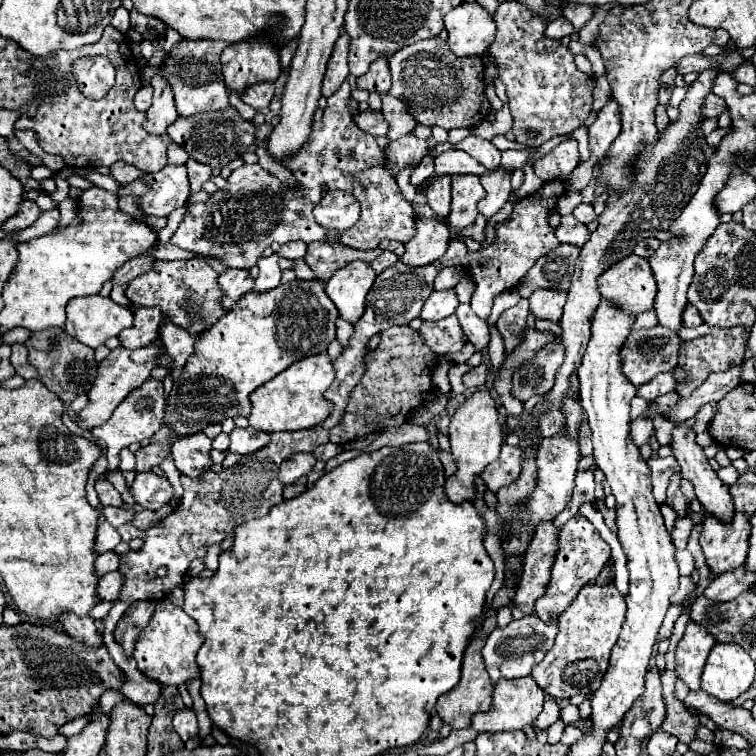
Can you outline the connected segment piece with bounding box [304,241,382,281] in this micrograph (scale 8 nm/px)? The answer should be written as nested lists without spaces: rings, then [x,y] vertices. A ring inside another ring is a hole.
[[[310,243],[308,253],[306,253],[306,263],[308,267],[318,275],[320,281],[328,281],[332,273],[340,267],[346,267],[350,261],[362,259],[366,263],[374,261],[382,251],[372,249],[372,251],[360,251],[352,247],[344,247],[342,243]]]

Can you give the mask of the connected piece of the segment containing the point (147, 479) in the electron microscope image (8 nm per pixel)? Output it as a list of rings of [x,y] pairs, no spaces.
[[[138,473],[132,483],[132,493],[138,505],[142,505],[148,511],[158,511],[162,505],[166,505],[174,493],[168,479],[162,479],[158,475],[150,473]]]

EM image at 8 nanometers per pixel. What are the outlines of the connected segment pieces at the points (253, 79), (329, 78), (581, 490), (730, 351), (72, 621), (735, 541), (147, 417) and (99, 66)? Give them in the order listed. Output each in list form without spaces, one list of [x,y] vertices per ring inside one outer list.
[[[260,39],[226,47],[220,61],[226,89],[238,95],[256,83],[274,83],[282,71],[278,51],[272,51],[272,47],[268,47],[268,43],[260,43]]]
[[[340,35],[340,39],[334,45],[332,57],[326,67],[326,75],[322,81],[322,95],[330,97],[348,77],[348,35]]]
[[[592,463],[590,469],[578,471],[574,495],[572,495],[570,503],[566,505],[566,509],[564,509],[560,515],[556,515],[556,519],[554,519],[554,523],[556,523],[558,527],[562,527],[568,519],[572,519],[572,517],[578,513],[578,507],[580,507],[582,503],[592,503],[592,501],[594,501],[594,489],[596,489],[594,471],[596,471],[596,469],[598,469],[598,465]]]
[[[710,329],[708,335],[680,345],[678,367],[690,373],[708,375],[712,371],[726,371],[744,363],[744,351],[750,337],[750,329]]]
[[[64,613],[60,619],[58,619],[64,627],[64,631],[80,641],[84,641],[86,645],[92,645],[92,647],[100,647],[102,645],[102,639],[100,639],[100,633],[96,631],[96,625],[94,625],[94,619],[90,617],[76,617],[74,613]]]
[[[734,513],[730,523],[722,523],[716,517],[702,521],[700,545],[706,563],[718,575],[744,565],[748,555],[750,521],[744,513]]]
[[[146,379],[138,389],[134,389],[112,413],[112,417],[108,419],[108,423],[100,425],[98,429],[92,429],[92,435],[102,439],[106,443],[106,457],[108,457],[108,469],[116,469],[118,467],[118,453],[122,447],[128,447],[136,441],[144,441],[148,437],[152,437],[160,425],[162,425],[162,417],[164,417],[164,407],[166,407],[166,399],[164,399],[164,387],[162,381],[156,379]]]
[[[102,56],[80,59],[80,63],[72,67],[72,73],[88,99],[102,99],[115,83],[114,66]]]

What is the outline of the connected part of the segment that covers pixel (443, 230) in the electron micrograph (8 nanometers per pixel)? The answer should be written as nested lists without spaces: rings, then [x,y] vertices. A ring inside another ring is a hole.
[[[416,217],[416,233],[414,237],[406,243],[406,253],[404,253],[404,263],[408,265],[428,265],[440,255],[444,255],[446,247],[450,241],[450,231],[448,225],[436,219],[426,219],[426,217]]]

